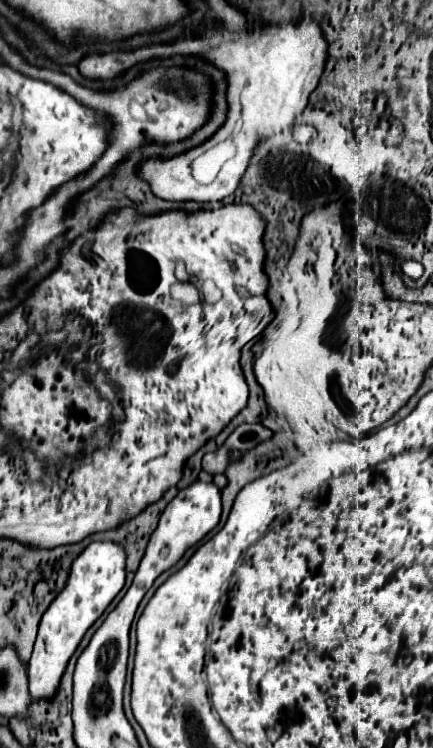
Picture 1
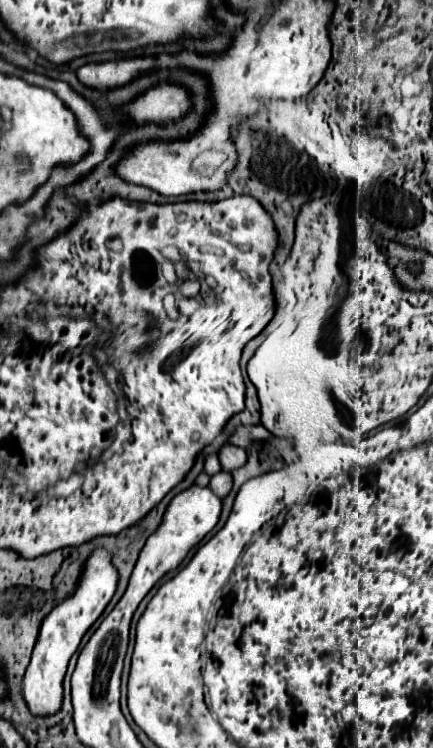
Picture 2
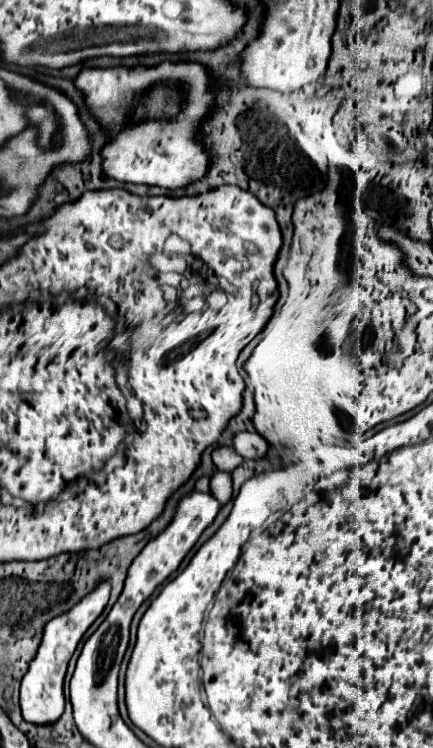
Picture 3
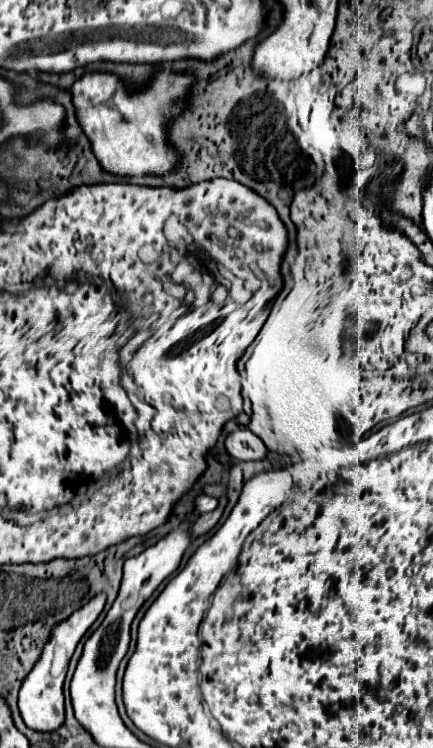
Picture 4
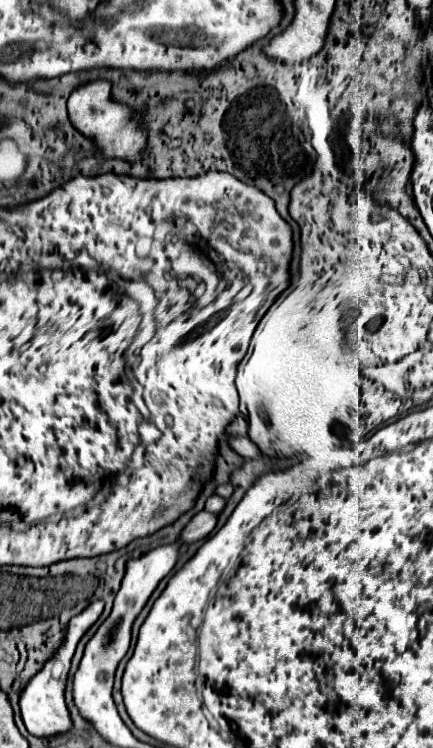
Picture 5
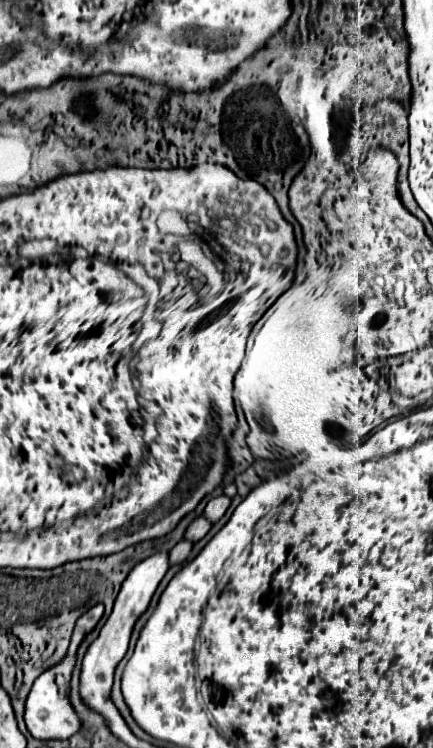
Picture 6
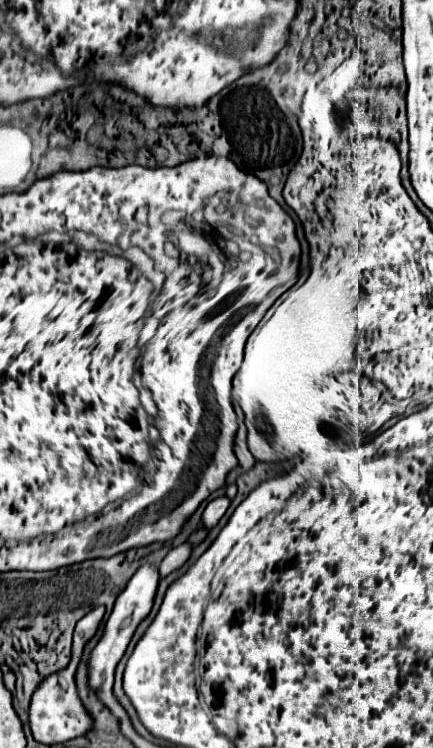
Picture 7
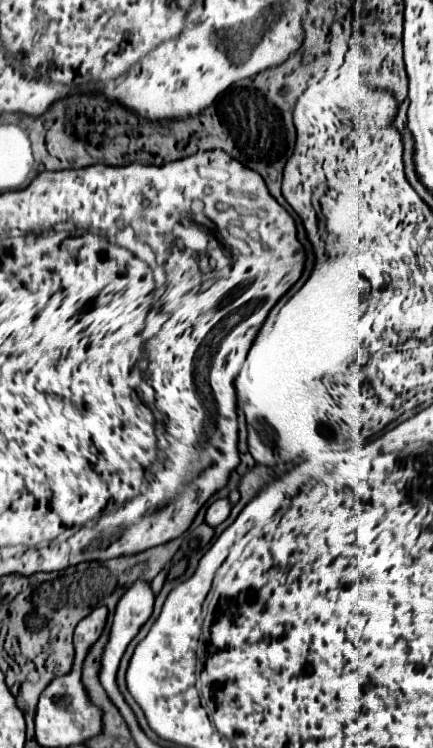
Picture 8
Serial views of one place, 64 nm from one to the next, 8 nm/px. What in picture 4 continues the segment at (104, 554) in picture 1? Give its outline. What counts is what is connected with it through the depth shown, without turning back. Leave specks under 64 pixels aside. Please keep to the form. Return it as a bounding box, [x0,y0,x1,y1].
[18,592,106,732]

